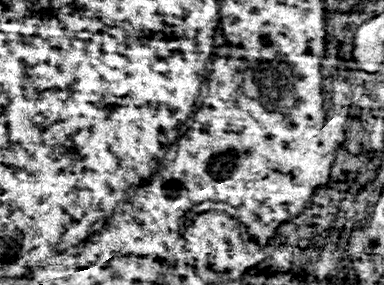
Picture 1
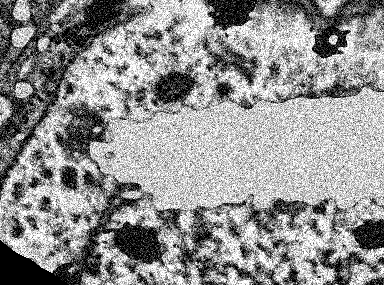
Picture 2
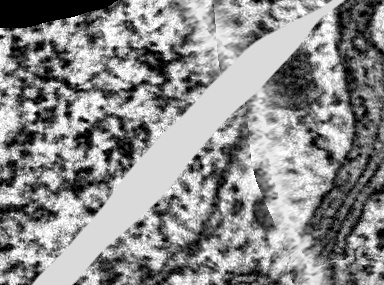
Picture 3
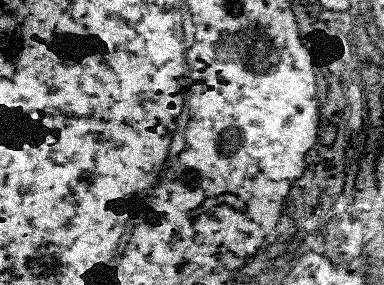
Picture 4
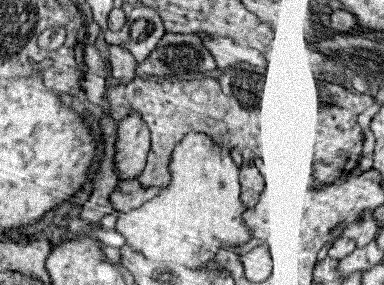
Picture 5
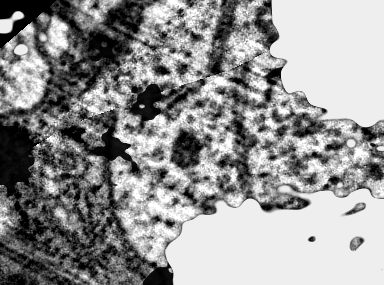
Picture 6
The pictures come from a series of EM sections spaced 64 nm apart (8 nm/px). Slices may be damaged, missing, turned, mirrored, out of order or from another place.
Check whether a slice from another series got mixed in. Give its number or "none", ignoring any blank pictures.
5

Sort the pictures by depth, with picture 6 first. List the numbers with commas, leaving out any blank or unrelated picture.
6, 2, 4, 1, 3

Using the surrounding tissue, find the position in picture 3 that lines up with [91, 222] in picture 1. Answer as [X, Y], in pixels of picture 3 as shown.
[135, 279]

